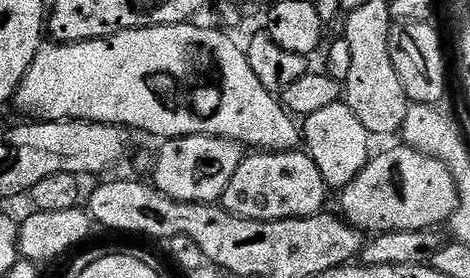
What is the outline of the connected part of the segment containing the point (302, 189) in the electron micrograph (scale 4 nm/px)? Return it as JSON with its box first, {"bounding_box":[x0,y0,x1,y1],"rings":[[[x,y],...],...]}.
{"bounding_box":[222,150,330,222],"rings":[[[260,150],[255,154],[245,155],[244,161],[238,166],[238,170],[234,170],[234,178],[230,178],[230,186],[226,186],[224,191],[222,207],[231,216],[237,216],[243,220],[274,222],[275,220],[321,215],[325,211],[324,199],[328,195],[330,195],[330,189],[324,183],[318,166],[314,166],[314,158],[310,158],[307,151],[266,152]]]}

